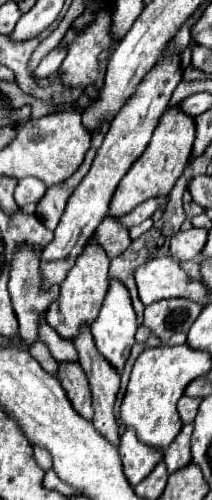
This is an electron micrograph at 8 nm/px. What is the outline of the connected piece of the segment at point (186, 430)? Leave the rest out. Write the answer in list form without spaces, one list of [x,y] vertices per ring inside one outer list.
[[[184,424],[180,434],[174,438],[174,442],[164,450],[164,462],[166,462],[170,474],[188,466],[188,462],[192,462],[192,456],[190,456],[192,430],[194,430],[192,424]]]

